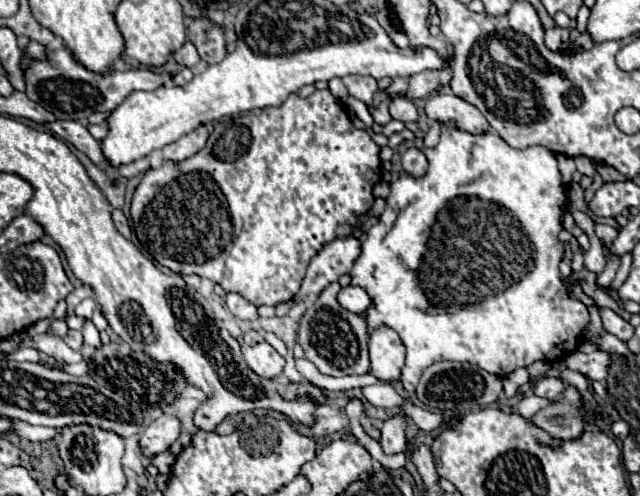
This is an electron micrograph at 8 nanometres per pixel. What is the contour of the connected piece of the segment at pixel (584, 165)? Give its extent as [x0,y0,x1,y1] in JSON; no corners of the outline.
[574,156,596,176]

